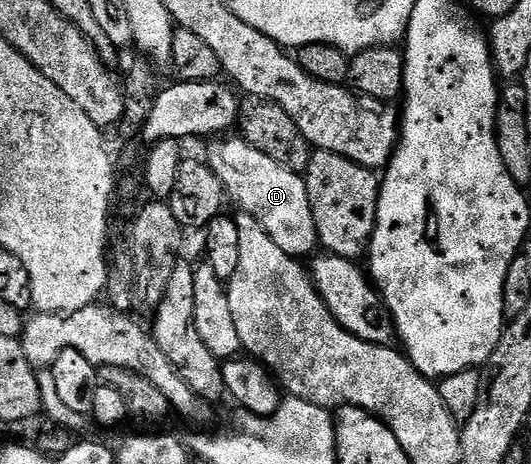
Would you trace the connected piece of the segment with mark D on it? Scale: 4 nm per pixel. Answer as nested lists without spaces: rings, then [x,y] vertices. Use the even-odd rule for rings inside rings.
[[[225,142],[217,146],[207,157],[208,165],[213,167],[225,187],[225,193],[242,206],[244,213],[265,229],[283,252],[294,256],[312,255],[318,249],[317,229],[313,219],[313,209],[309,203],[309,193],[304,177],[296,170],[280,166],[271,156],[259,152],[251,143]]]

